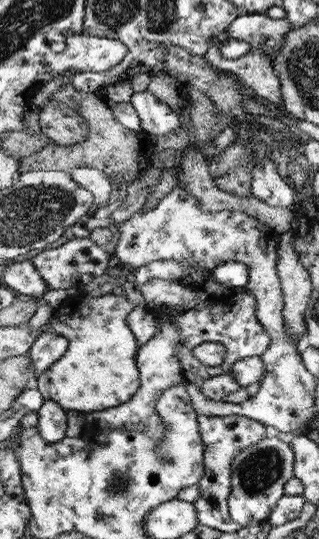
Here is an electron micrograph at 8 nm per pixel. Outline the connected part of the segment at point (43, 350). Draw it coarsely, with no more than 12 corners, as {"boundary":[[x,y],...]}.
{"boundary":[[46,324],[30,351],[35,379],[68,348],[68,341]]}

